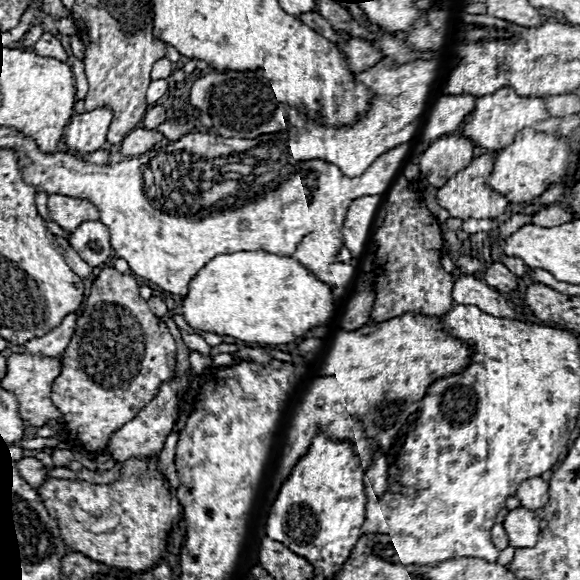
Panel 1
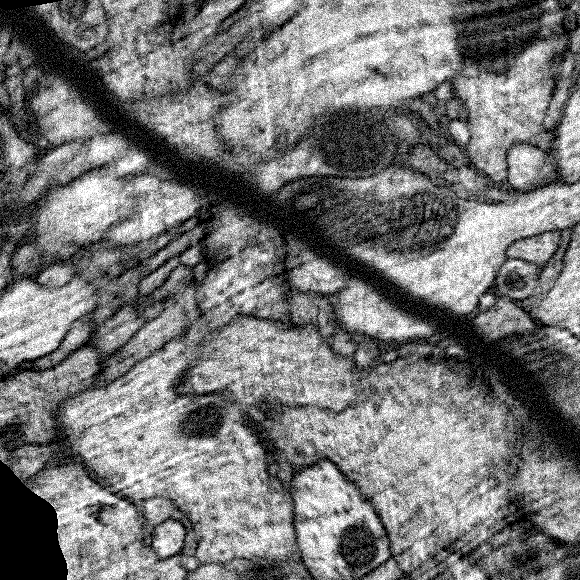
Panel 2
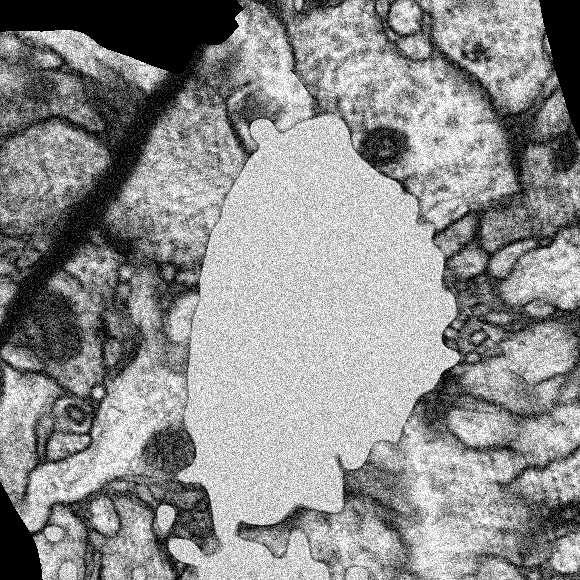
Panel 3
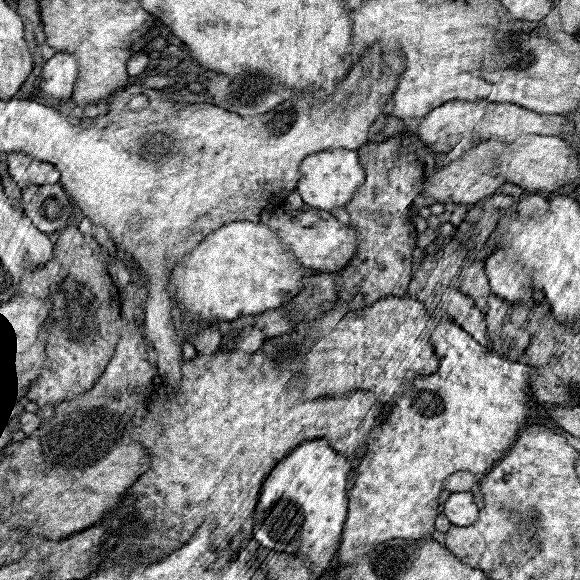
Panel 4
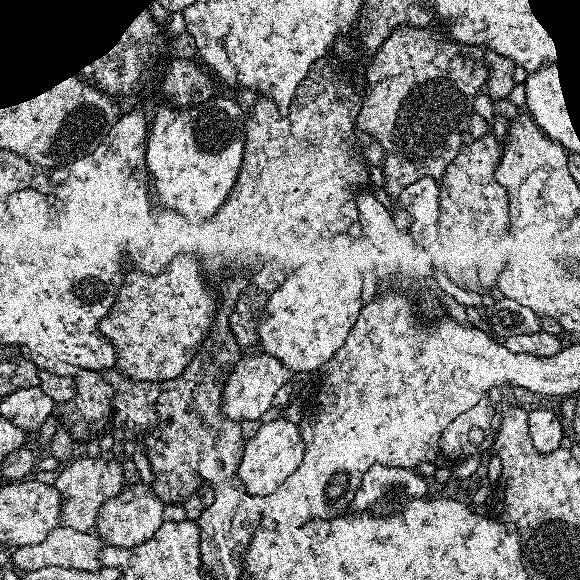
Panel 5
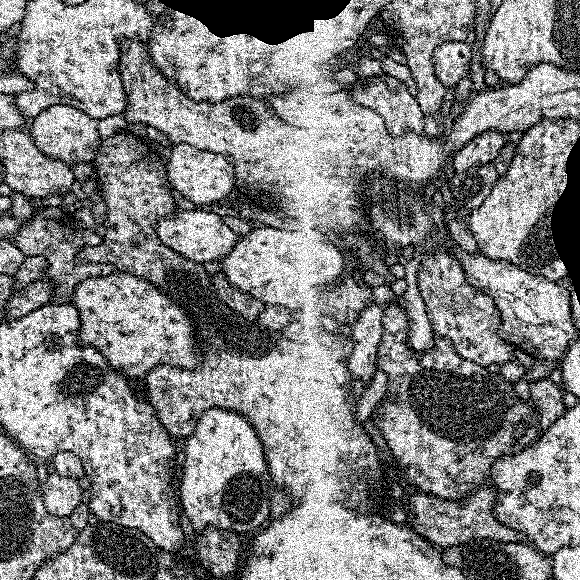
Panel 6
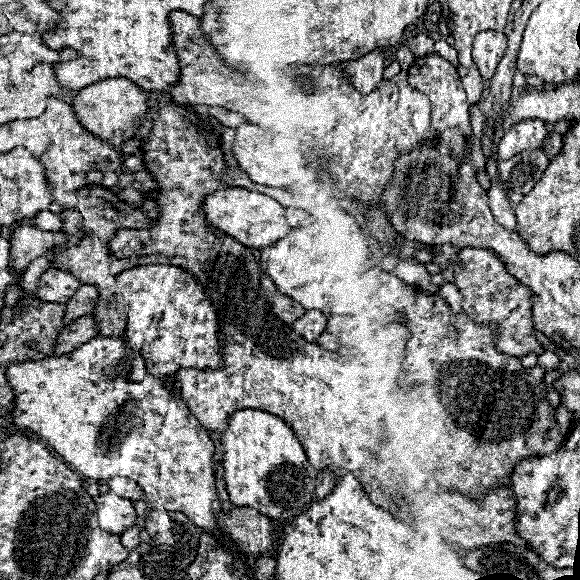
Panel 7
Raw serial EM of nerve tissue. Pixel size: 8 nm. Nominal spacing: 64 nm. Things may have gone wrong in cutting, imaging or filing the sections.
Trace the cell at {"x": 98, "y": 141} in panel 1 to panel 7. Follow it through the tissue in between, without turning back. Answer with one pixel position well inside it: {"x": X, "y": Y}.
{"x": 487, "y": 50}

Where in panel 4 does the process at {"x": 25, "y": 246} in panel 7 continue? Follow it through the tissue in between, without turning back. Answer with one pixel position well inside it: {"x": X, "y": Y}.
{"x": 533, "y": 206}

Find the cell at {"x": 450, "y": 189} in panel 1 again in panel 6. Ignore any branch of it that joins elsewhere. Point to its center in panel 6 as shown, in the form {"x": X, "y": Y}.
{"x": 28, "y": 171}

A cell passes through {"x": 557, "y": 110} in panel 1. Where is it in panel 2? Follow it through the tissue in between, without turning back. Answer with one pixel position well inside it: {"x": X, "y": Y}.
{"x": 47, "y": 170}

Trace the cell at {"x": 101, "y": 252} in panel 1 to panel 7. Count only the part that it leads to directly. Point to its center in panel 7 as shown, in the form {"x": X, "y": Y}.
{"x": 518, "y": 176}

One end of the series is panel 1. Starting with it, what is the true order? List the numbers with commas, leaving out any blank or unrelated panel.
1, 2, 3, 4, 5, 6, 7

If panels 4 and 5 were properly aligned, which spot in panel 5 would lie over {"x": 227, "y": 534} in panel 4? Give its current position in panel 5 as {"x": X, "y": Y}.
{"x": 266, "y": 103}

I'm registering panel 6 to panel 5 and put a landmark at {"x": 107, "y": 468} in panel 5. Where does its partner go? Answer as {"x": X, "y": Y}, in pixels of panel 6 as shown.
{"x": 62, "y": 184}

